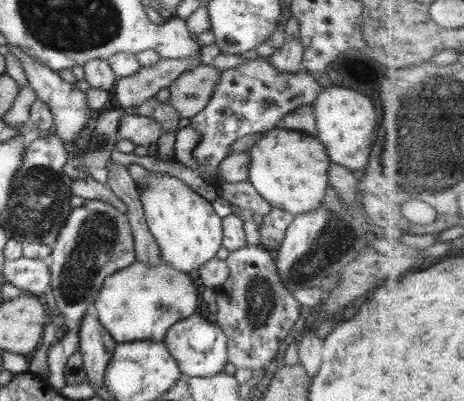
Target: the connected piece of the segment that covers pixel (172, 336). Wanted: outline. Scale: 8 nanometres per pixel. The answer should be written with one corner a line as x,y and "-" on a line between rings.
191,314
173,323
166,331
164,342
167,351
177,362
182,378
212,376
223,370
223,365
227,363
226,339
223,331
219,329
219,326
207,323
205,319
197,315

